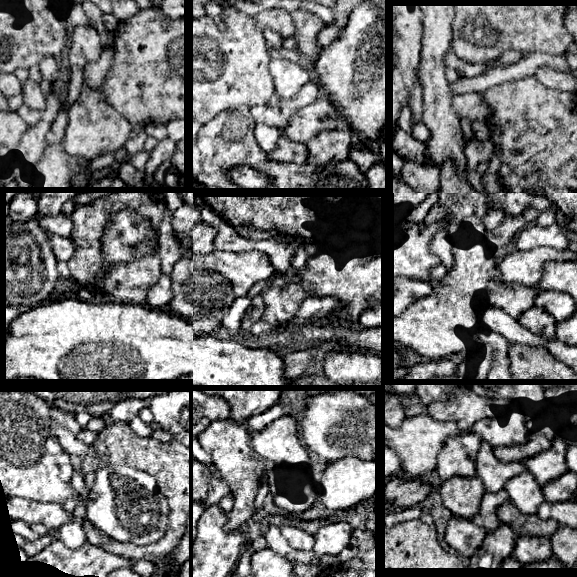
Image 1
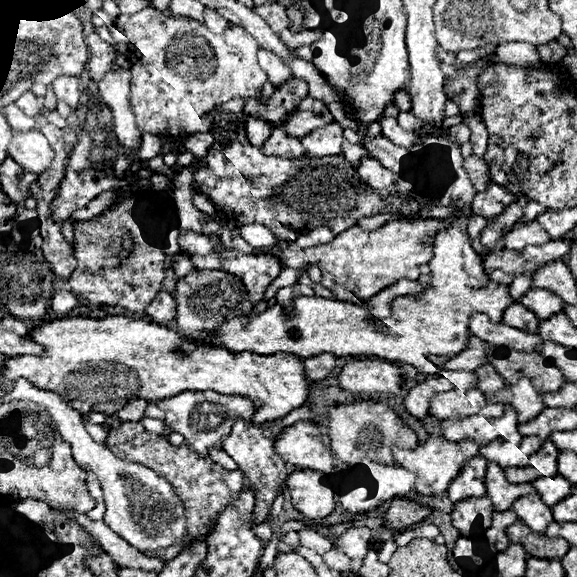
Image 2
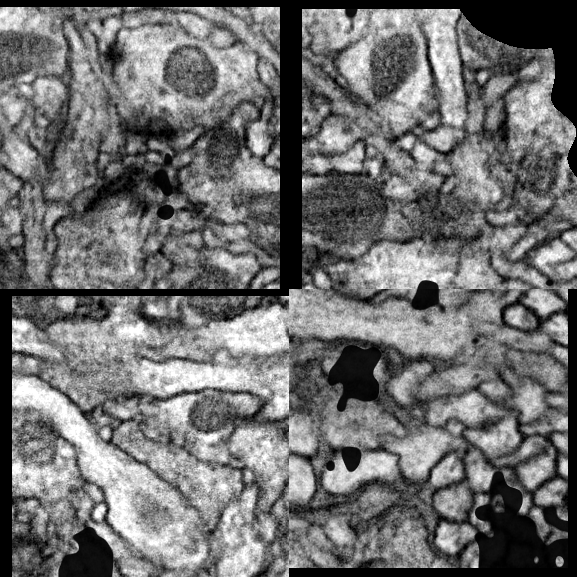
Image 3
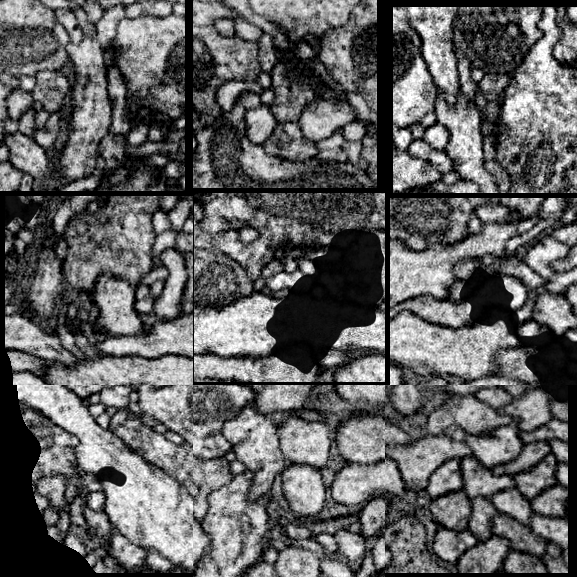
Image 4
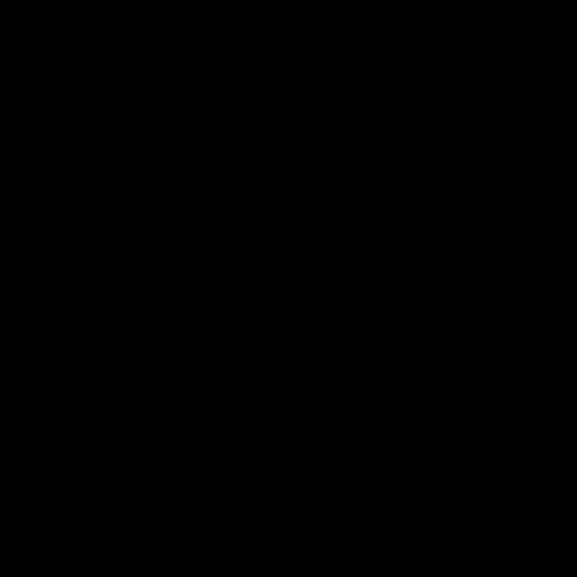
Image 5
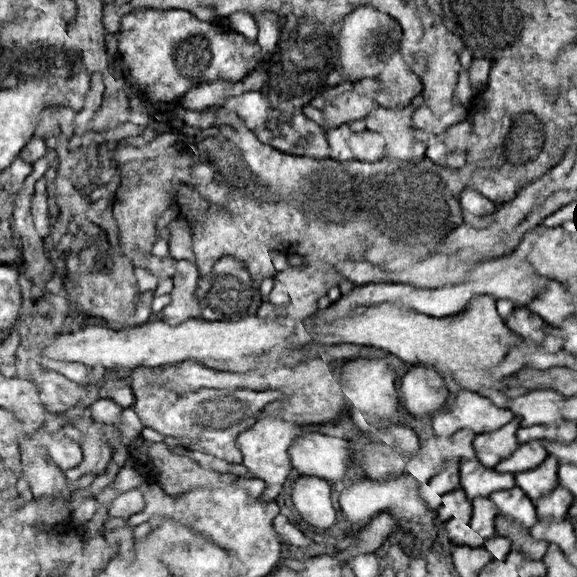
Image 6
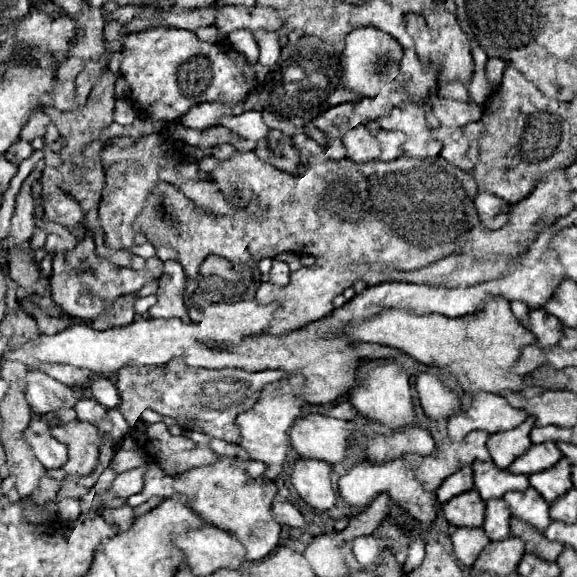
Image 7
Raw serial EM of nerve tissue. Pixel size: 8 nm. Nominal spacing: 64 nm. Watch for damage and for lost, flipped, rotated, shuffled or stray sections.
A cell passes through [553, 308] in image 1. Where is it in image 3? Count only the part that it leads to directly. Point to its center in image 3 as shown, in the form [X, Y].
[543, 301]

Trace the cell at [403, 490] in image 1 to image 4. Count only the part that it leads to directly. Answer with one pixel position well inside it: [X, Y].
[379, 513]

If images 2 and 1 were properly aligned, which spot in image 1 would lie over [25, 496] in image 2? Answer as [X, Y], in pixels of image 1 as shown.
[13, 494]

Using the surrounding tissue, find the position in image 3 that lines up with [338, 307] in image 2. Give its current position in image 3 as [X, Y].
[320, 289]

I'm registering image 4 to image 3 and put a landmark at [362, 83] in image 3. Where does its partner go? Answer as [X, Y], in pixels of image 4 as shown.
[341, 70]

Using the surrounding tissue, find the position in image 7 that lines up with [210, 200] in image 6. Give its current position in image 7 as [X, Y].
[195, 200]

